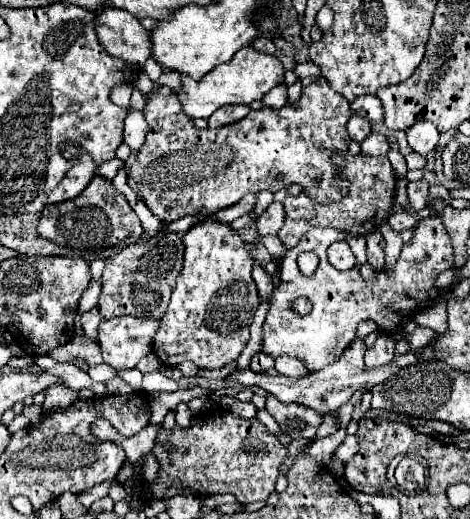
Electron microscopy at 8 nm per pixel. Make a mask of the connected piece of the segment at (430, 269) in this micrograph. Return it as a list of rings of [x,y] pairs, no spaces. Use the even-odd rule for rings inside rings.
[[[439,217],[421,219],[413,231],[411,243],[403,245],[401,257],[395,263],[395,273],[391,277],[379,273],[373,283],[363,283],[357,266],[349,271],[339,271],[329,265],[329,245],[345,237],[347,235],[339,229],[317,227],[307,231],[303,241],[287,251],[281,261],[281,285],[273,291],[271,309],[263,323],[263,343],[259,353],[271,355],[275,359],[281,355],[291,355],[305,361],[311,371],[319,371],[337,361],[343,349],[351,345],[357,325],[363,319],[371,317],[379,325],[379,329],[393,331],[407,317],[415,317],[421,309],[437,303],[441,291],[435,287],[435,277],[453,265],[451,239],[447,237],[447,231],[443,229]],[[303,251],[311,251],[319,257],[319,267],[311,277],[303,275],[297,267],[297,255]],[[299,297],[309,299],[313,305],[313,311],[305,317],[293,311],[293,299]]]

